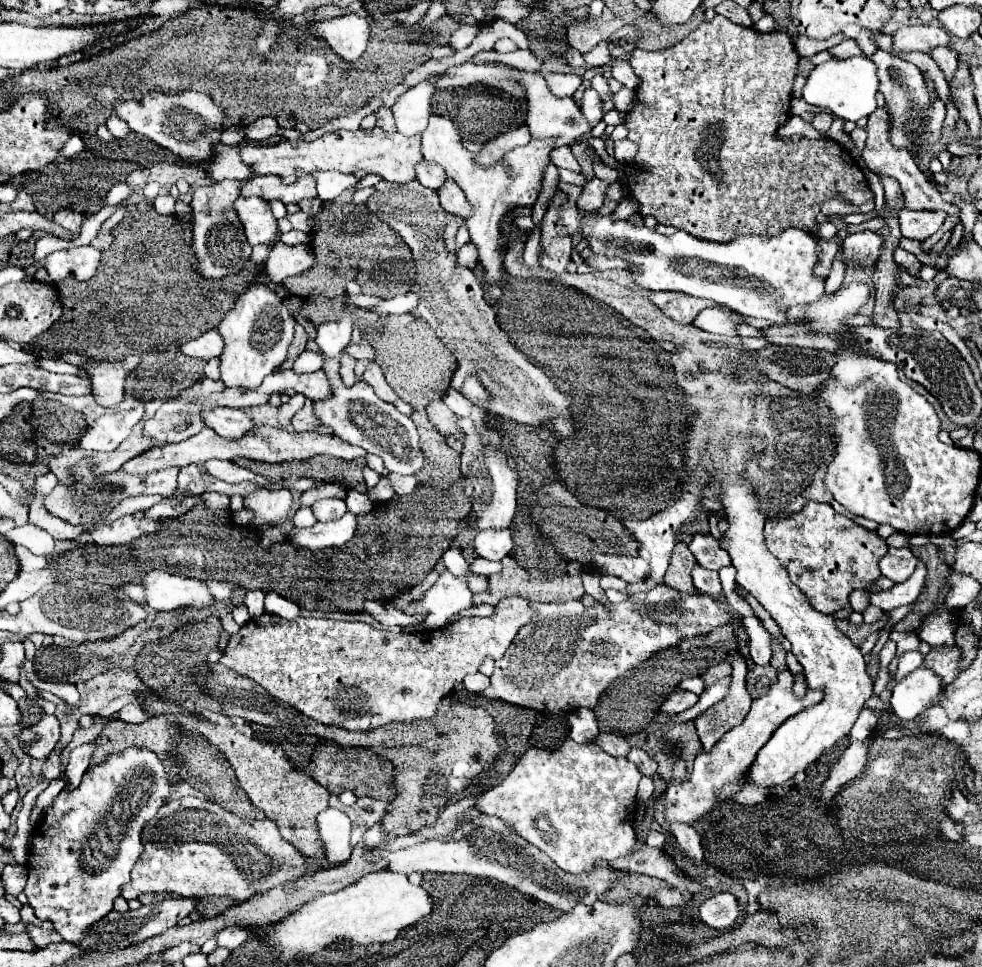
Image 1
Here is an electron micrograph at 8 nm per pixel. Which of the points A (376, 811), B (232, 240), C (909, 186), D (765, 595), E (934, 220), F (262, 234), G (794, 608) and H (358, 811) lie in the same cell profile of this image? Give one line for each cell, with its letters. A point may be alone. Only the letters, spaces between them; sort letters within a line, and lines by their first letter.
A H
B
C
D G
E
F

